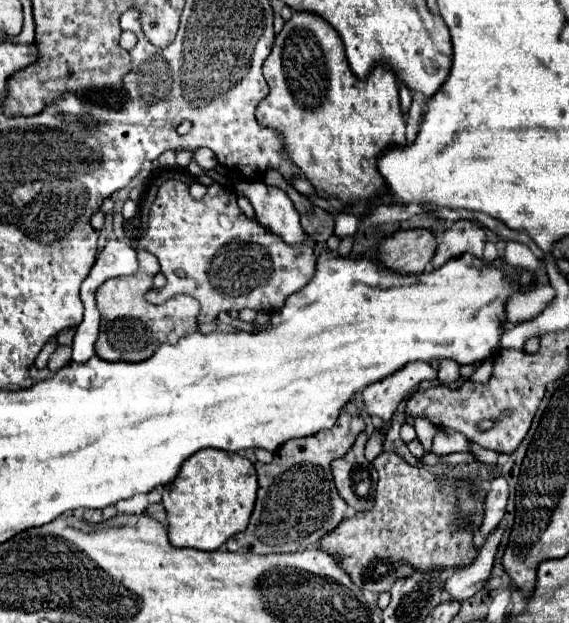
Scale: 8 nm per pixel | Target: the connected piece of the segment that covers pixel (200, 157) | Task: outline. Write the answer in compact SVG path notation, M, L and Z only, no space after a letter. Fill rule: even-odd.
M197 148L195 154L193 154L193 160L195 160L201 168L205 168L205 170L213 170L213 168L217 166L213 152L207 150L207 148Z

